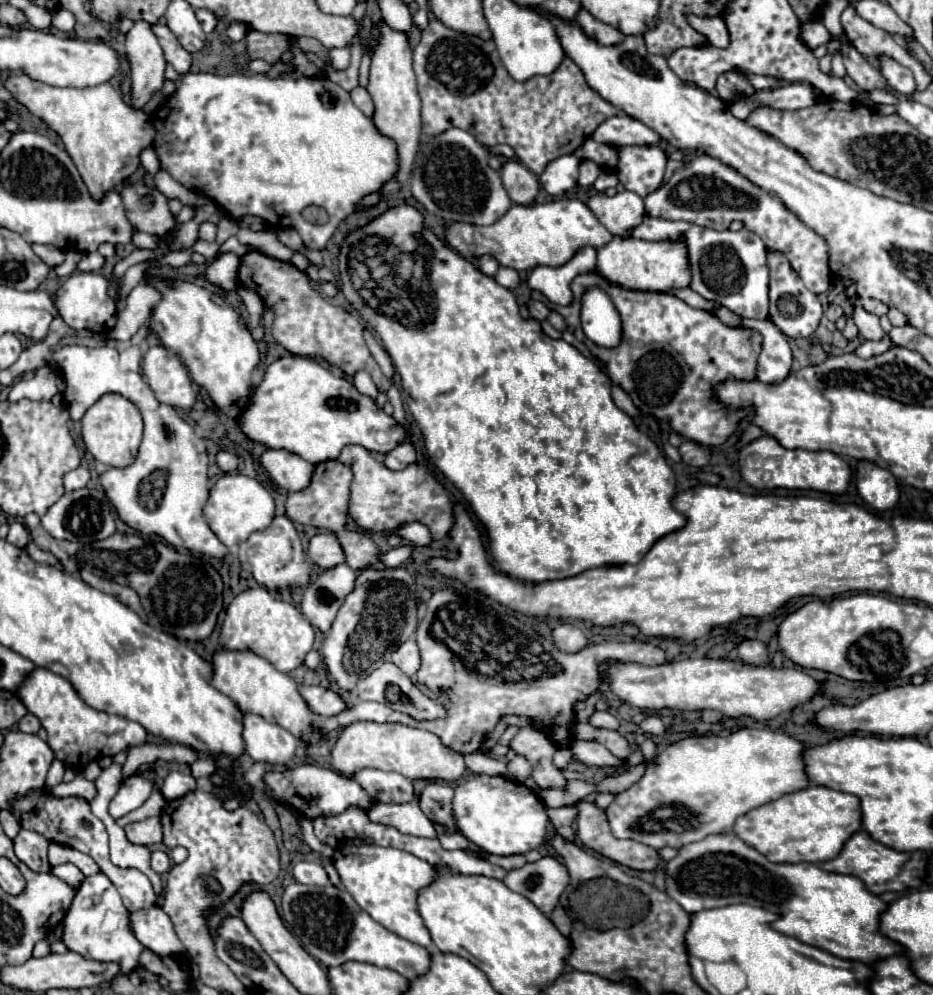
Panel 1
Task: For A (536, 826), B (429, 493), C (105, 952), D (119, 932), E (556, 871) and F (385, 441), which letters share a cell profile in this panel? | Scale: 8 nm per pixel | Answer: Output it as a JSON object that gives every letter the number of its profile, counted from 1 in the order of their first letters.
{"A":1,"B":2,"C":3,"D":3,"E":4,"F":5}

